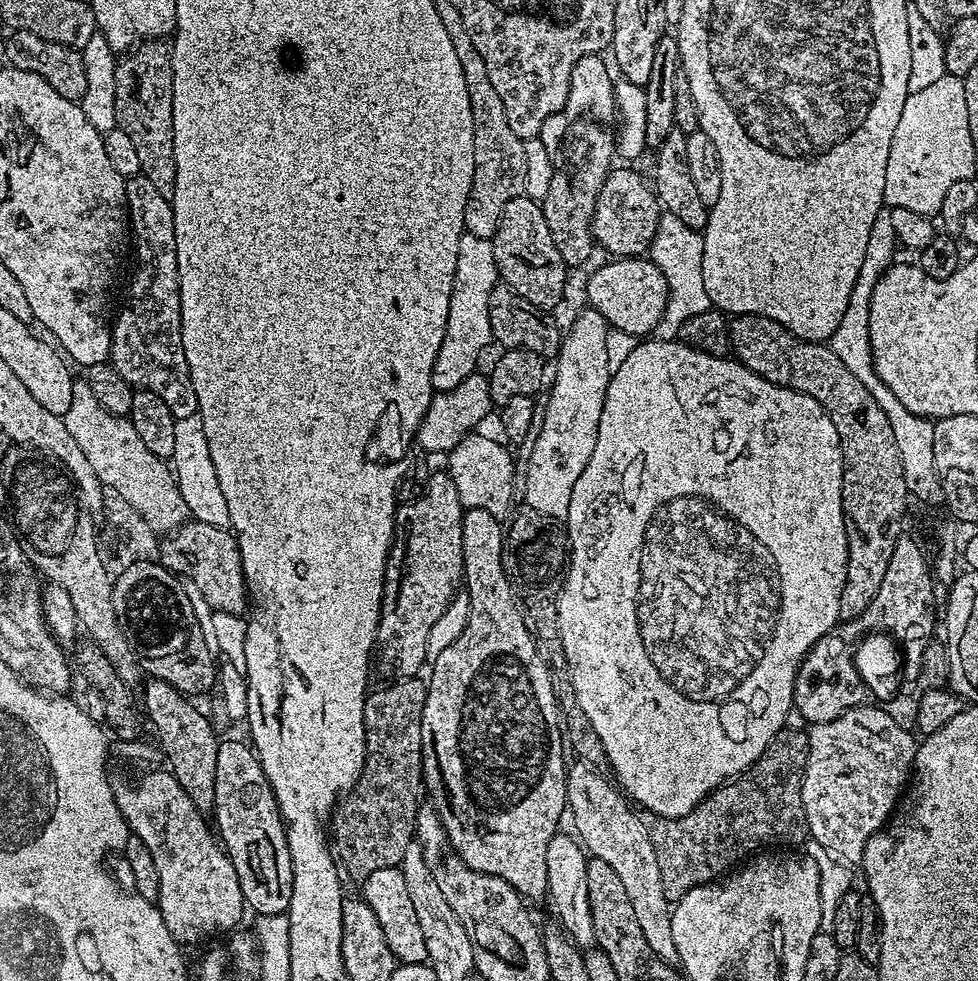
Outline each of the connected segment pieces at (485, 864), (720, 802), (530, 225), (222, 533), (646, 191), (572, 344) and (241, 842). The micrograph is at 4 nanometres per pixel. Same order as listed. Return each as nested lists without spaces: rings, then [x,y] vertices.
[[[468,508],[464,513],[462,522],[462,554],[464,555],[463,583],[468,583],[466,599],[470,606],[468,622],[462,634],[442,654],[438,654],[432,661],[432,677],[427,677],[426,706],[422,710],[422,750],[424,751],[424,782],[423,787],[432,791],[431,803],[436,813],[440,815],[442,826],[454,846],[454,850],[460,848],[458,855],[464,852],[462,862],[466,866],[476,864],[476,870],[484,868],[482,874],[497,876],[507,882],[515,892],[532,900],[544,900],[548,895],[548,883],[546,882],[546,846],[558,834],[556,828],[560,824],[560,815],[565,815],[568,806],[568,791],[566,782],[568,774],[566,765],[562,760],[562,742],[565,733],[562,731],[562,717],[560,705],[556,702],[556,691],[552,688],[552,673],[548,671],[543,656],[540,654],[537,640],[532,637],[530,630],[526,630],[524,613],[518,603],[518,597],[508,581],[508,575],[502,562],[504,553],[504,538],[506,535],[505,525],[501,517],[490,514],[485,508]]]
[[[792,727],[781,728],[767,750],[746,771],[714,789],[693,812],[678,818],[658,816],[651,821],[653,824],[647,825],[648,837],[654,846],[654,858],[658,858],[658,874],[662,874],[662,886],[669,901],[678,901],[690,890],[721,879],[733,866],[761,850],[775,849],[772,848],[775,844],[803,845],[809,839],[806,810],[802,806],[808,734]]]
[[[528,195],[519,196],[510,202],[506,202],[506,210],[502,210],[502,218],[498,230],[491,238],[494,250],[494,260],[497,263],[499,279],[508,284],[513,292],[517,292],[526,302],[530,302],[537,310],[552,310],[560,304],[564,296],[564,283],[570,275],[562,254],[554,246],[554,238],[550,238],[550,226],[546,226],[544,209],[537,201]]]
[[[192,520],[167,533],[163,540],[169,552],[168,571],[198,586],[207,602],[250,602],[248,587],[244,584],[240,547],[228,528],[206,526],[206,522]]]
[[[613,167],[606,182],[602,182],[602,194],[598,196],[594,218],[592,219],[592,238],[613,257],[643,257],[654,242],[658,222],[662,215],[662,205],[656,197],[656,189],[640,172],[632,168]]]
[[[591,306],[584,308],[561,339],[560,350],[556,356],[558,364],[554,384],[552,386],[551,383],[548,392],[550,396],[545,408],[543,405],[542,419],[539,421],[538,431],[531,441],[531,444],[533,443],[532,457],[528,460],[527,507],[538,510],[538,514],[546,514],[561,522],[567,521],[568,518],[570,494],[574,494],[574,482],[578,482],[578,478],[582,478],[582,470],[586,470],[586,462],[590,462],[590,454],[594,454],[596,439],[599,436],[602,408],[605,404],[605,394],[612,373],[612,362],[630,358],[630,352],[636,348],[638,343],[637,337],[631,336],[624,330],[610,327],[605,317],[597,309]]]
[[[220,740],[218,770],[214,774],[215,816],[215,831],[238,874],[245,905],[251,911],[253,908],[257,917],[287,913],[292,893],[290,850],[272,787],[251,743]]]

